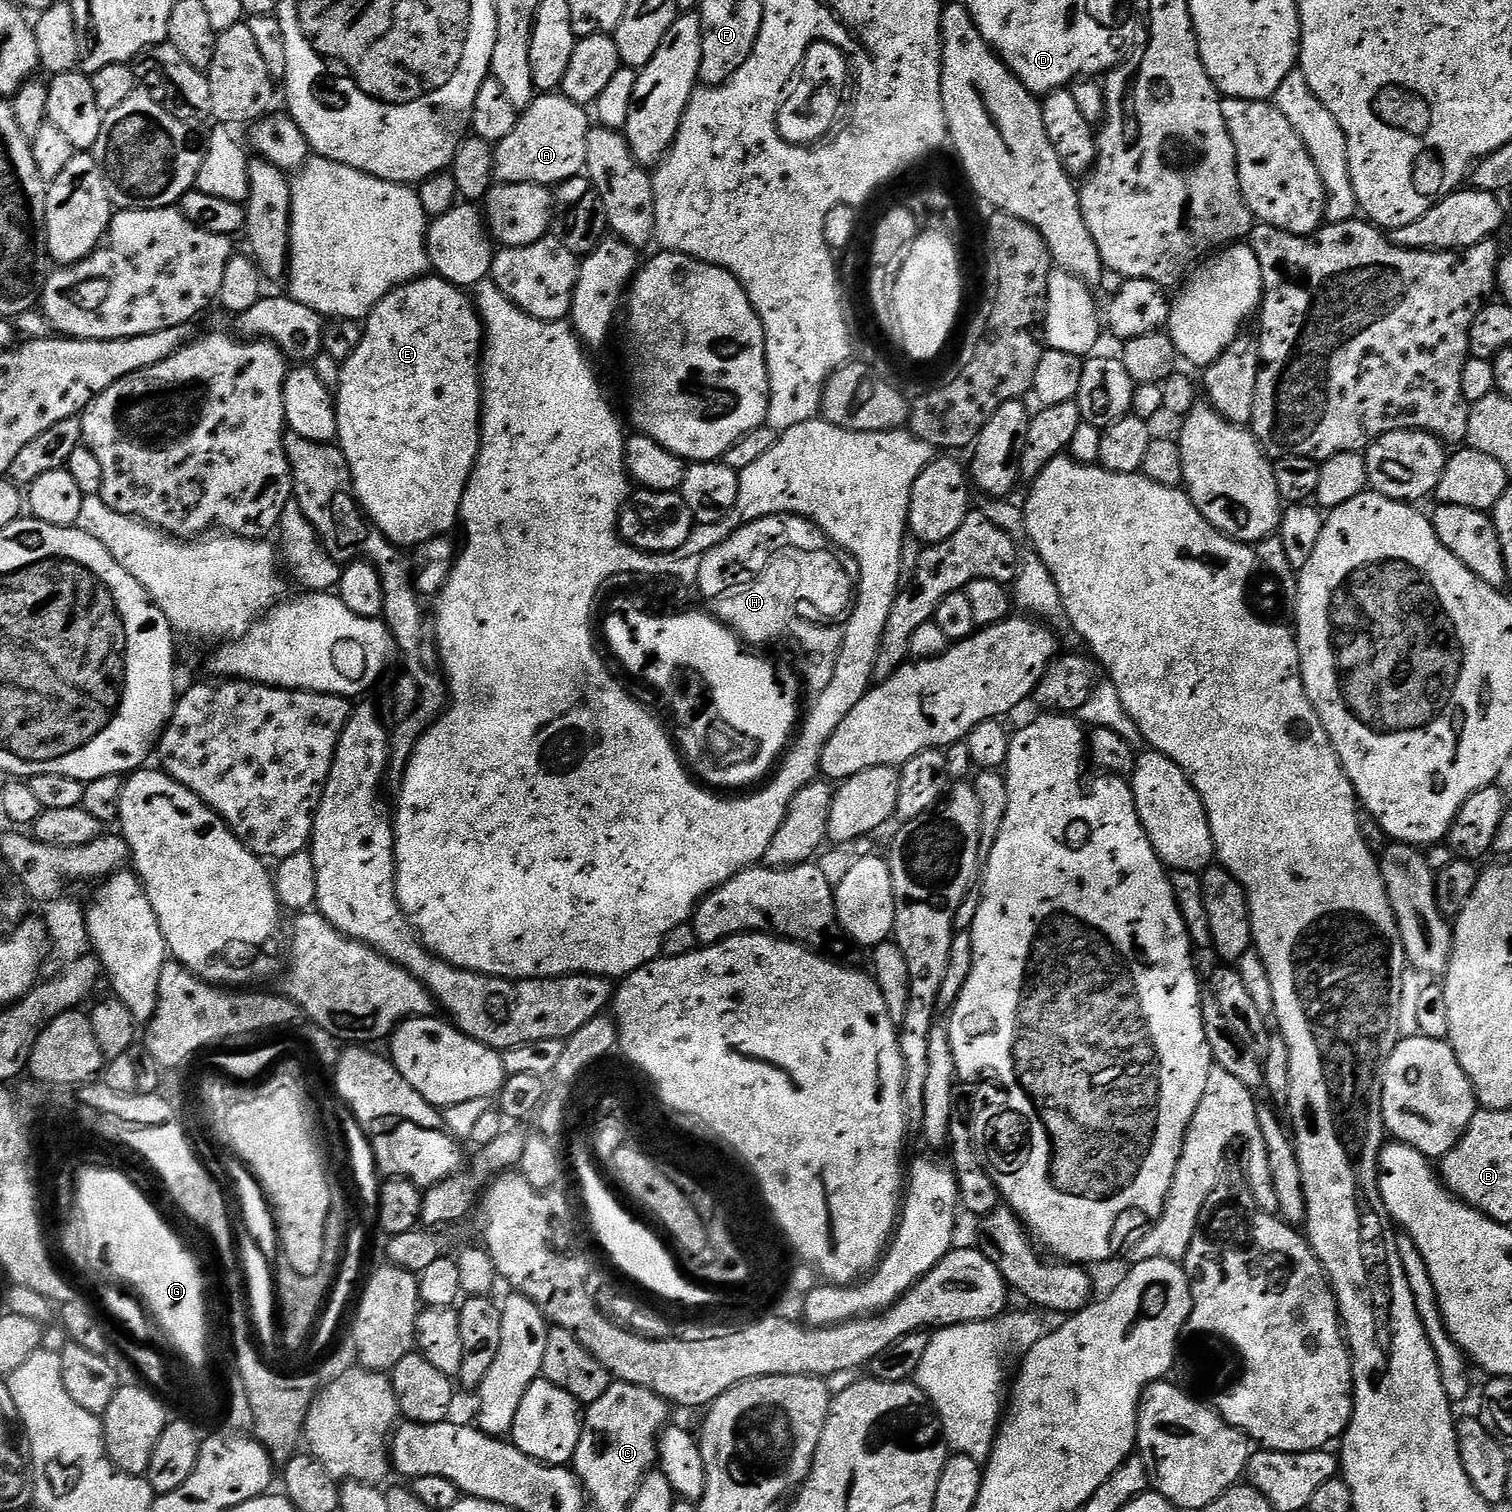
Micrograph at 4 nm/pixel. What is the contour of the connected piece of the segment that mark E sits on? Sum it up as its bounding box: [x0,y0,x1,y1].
[334,274,484,550]

